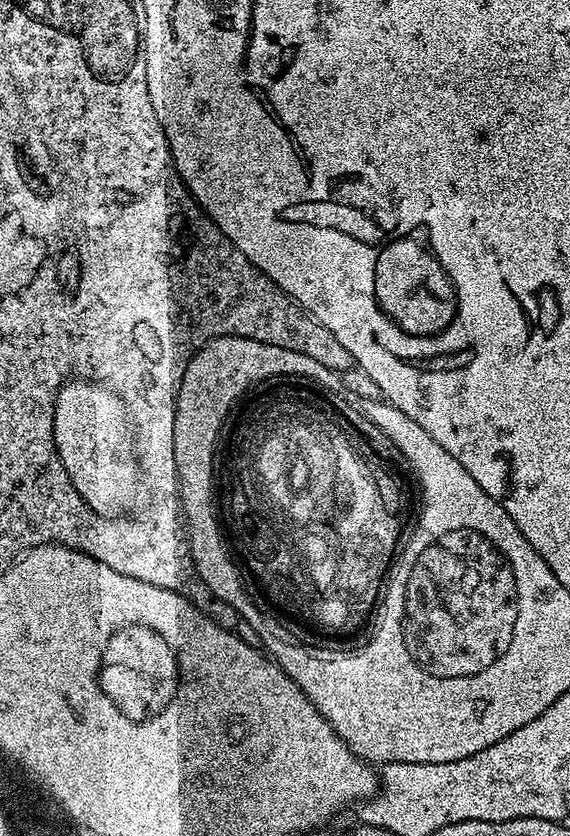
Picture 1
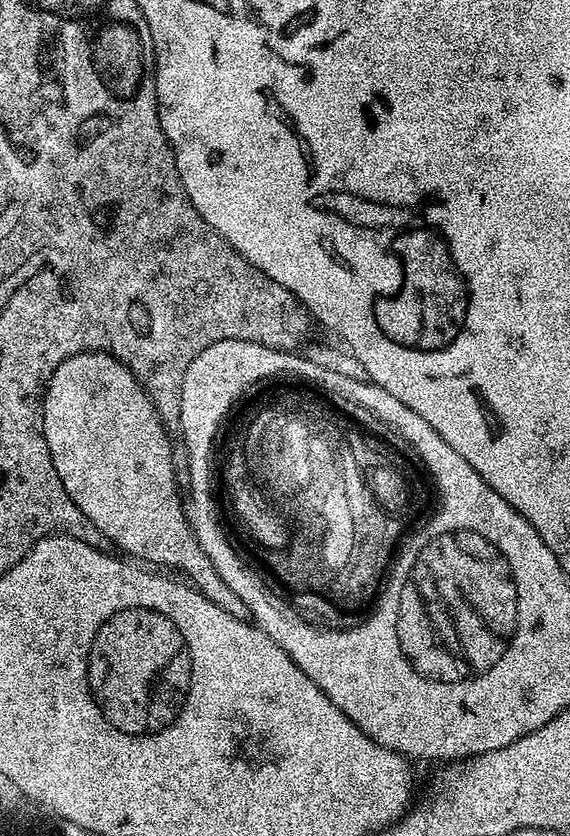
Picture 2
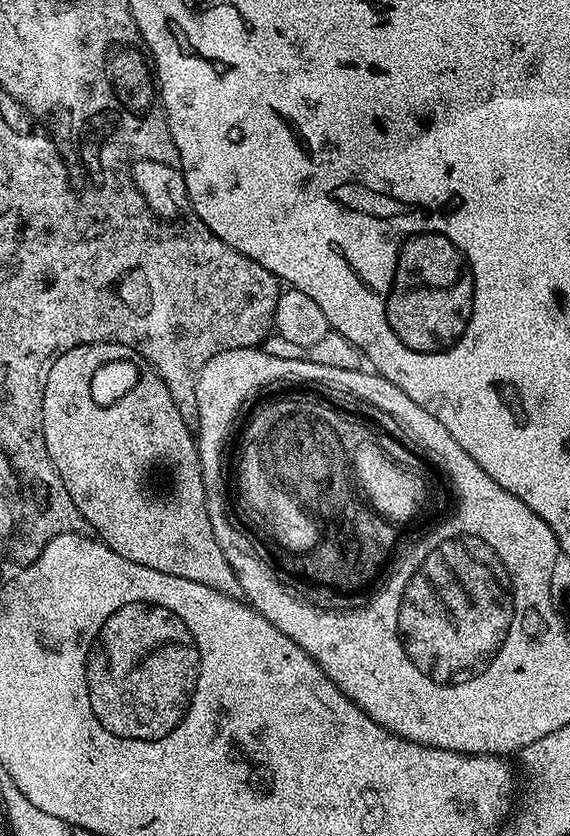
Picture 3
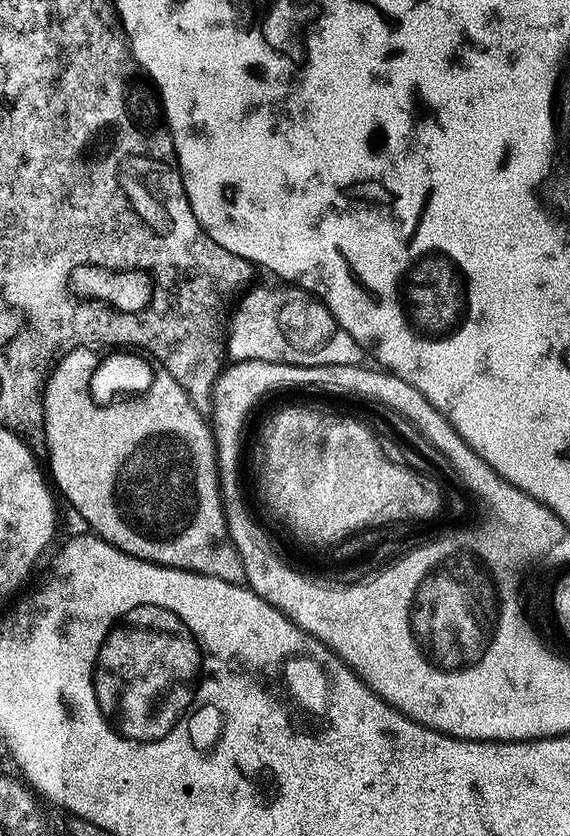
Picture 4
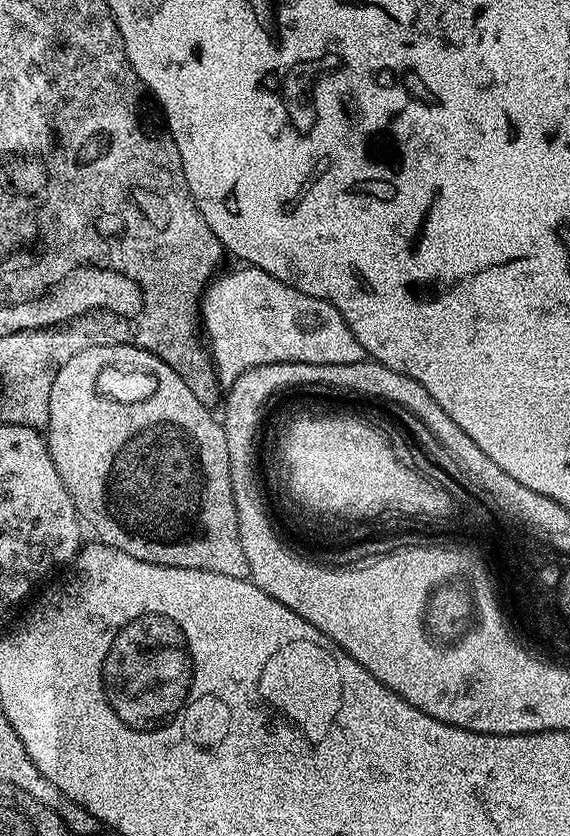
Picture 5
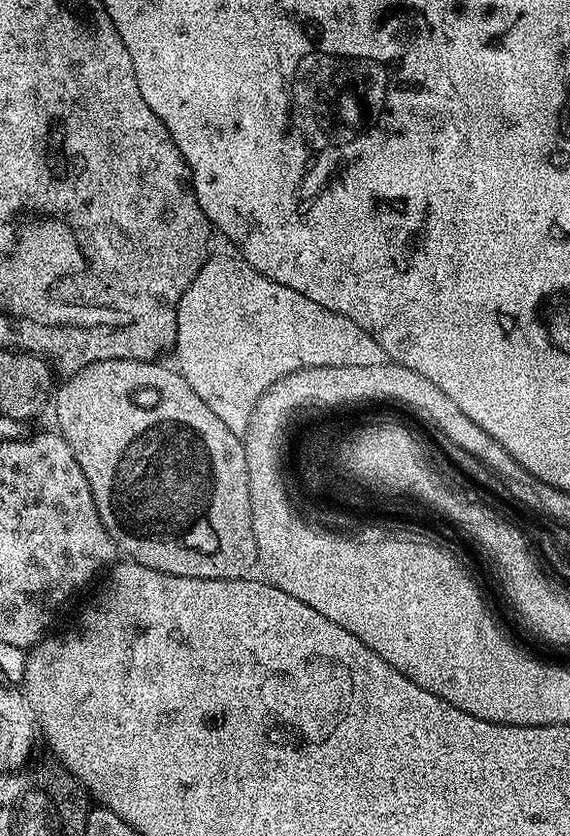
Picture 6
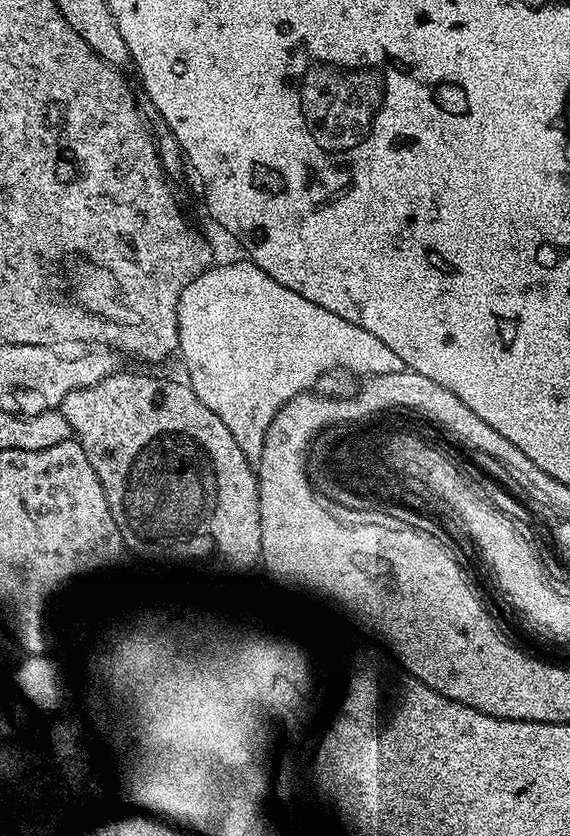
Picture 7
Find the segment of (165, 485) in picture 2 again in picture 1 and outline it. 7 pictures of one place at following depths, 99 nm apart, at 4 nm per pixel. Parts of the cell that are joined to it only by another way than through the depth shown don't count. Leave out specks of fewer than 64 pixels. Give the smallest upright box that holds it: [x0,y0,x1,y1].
[54,378,138,516]

